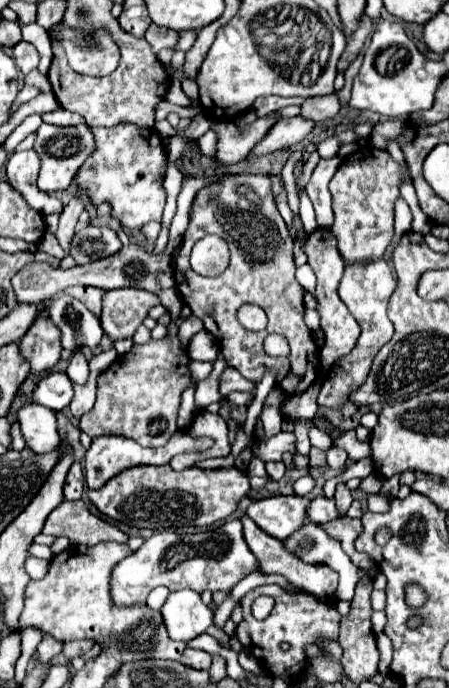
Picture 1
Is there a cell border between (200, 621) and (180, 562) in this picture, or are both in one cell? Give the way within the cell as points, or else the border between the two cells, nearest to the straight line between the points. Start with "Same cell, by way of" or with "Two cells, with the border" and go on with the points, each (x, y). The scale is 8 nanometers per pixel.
Two cells, with the border (171, 591), (180, 589), (191, 589), (196, 591), (196, 593), (200, 594)

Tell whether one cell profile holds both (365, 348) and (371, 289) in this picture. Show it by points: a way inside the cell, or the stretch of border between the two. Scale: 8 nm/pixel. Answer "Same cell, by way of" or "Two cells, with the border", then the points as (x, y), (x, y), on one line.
Same cell, by way of (380, 327)

